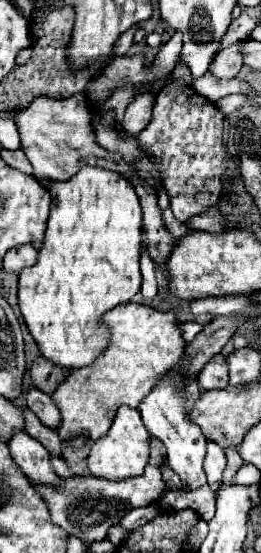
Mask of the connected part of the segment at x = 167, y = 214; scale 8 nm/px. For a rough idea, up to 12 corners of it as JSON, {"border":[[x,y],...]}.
{"border":[[170,208],[164,210],[166,230],[176,238],[192,232],[186,224],[174,218]]}

